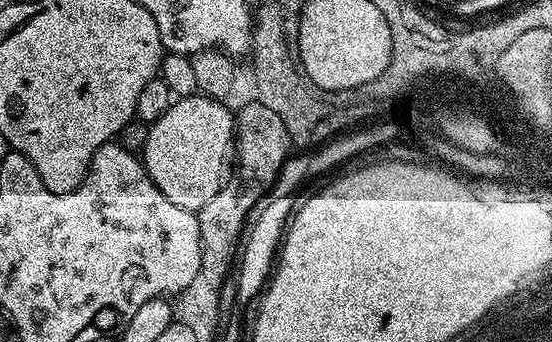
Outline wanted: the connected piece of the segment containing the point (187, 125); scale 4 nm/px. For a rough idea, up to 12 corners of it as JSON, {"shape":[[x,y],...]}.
{"shape":[[172,101],[142,152],[153,184],[199,211],[224,185],[236,119]]}

